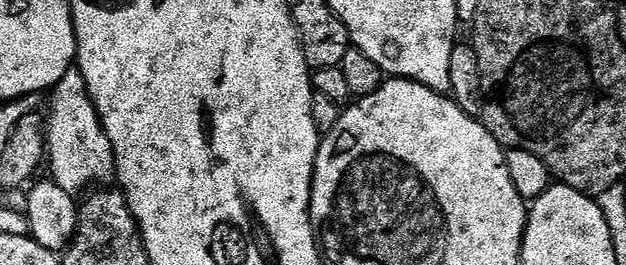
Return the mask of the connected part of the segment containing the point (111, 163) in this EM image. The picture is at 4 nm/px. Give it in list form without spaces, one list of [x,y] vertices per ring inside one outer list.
[[[76,66],[69,68],[67,74],[63,74],[63,78],[59,78],[59,82],[53,85],[51,95],[53,95],[53,101],[49,104],[49,116],[47,114],[47,168],[49,166],[50,170],[53,171],[51,173],[52,179],[68,190],[85,187],[88,189],[90,186],[100,185],[105,182],[100,182],[100,180],[114,175],[117,159],[113,156],[111,138],[105,132],[101,115],[93,104],[88,82],[80,68]]]

